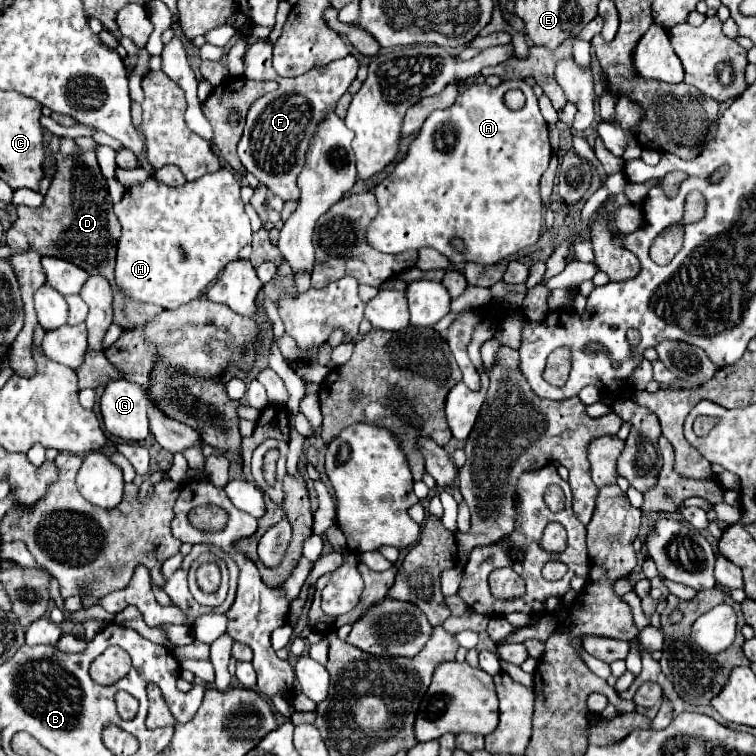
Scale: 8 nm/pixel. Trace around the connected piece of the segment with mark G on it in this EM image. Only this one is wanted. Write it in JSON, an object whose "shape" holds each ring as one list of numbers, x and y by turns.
{"shape":[[127,379,111,381,101,397,105,429,125,441,143,441,149,435,147,405,141,385]]}

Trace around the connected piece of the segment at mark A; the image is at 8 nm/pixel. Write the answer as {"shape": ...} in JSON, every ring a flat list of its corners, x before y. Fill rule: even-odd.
{"shape":[[521,79,503,81,499,87,473,85,465,89,451,109,433,111,423,123,419,135,409,145,407,157,397,163,395,171,375,187,379,213,369,223,365,239,381,253,403,253,407,249,431,247,445,255,453,265,467,261,491,265,503,259,515,257,523,249,537,243,541,233,541,195,539,179,545,173,551,159,549,129,539,111,537,97],[509,89,521,89,525,93,525,107,511,111,503,97],[451,239,463,239,467,251,461,255,451,249]]}

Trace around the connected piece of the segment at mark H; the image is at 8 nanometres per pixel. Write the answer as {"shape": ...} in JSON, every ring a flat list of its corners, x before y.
{"shape":[[219,169,197,181,187,181,185,187,169,187,159,183,153,175,145,183,129,187,123,199,113,207,123,227,117,249,115,281,125,289,125,295,145,303,155,303,163,309,177,309,199,297,217,273,227,263,235,261,237,253,251,243,249,217,243,209,239,189,241,183,229,169]]}

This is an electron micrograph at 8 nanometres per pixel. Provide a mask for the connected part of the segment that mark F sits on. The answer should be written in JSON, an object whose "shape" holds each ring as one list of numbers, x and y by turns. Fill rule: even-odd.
{"shape":[[255,41,247,47,245,59,243,59,247,77,275,79,279,83,279,89,273,93,267,93,265,97,257,99,251,105,237,153,239,153,241,165,247,171,251,171,263,185,267,185,269,191,279,195,283,201,291,201,291,199,297,199,299,195,297,175,303,169,305,151,317,129,317,123,325,119,325,115,335,111,337,101,357,77,359,61,353,55,347,55,345,59,333,61,327,67,319,67,319,69,307,71,305,75,287,79,287,77,277,75,277,71,273,71,272,55,273,45,269,41],[281,95,287,95,287,97,303,95,305,99,279,99]]}

